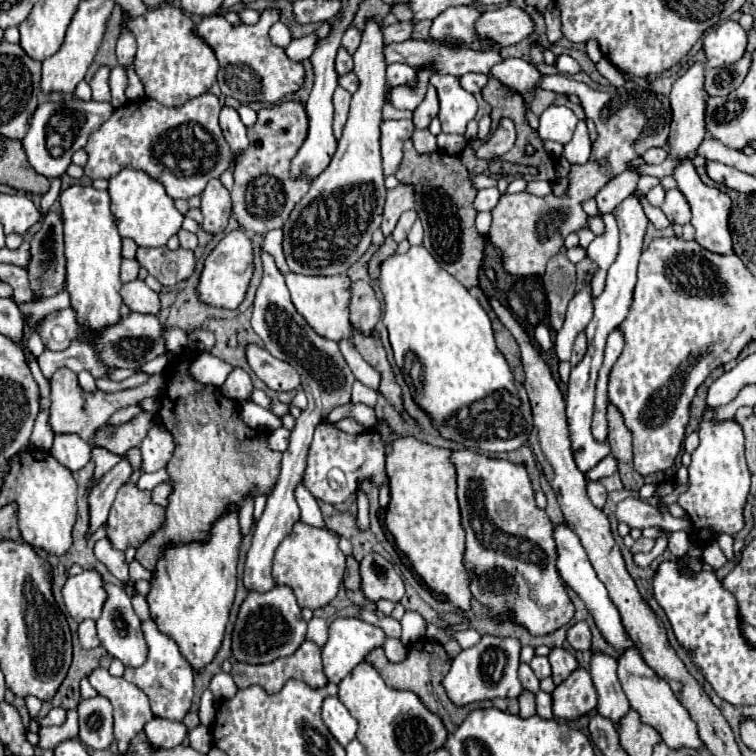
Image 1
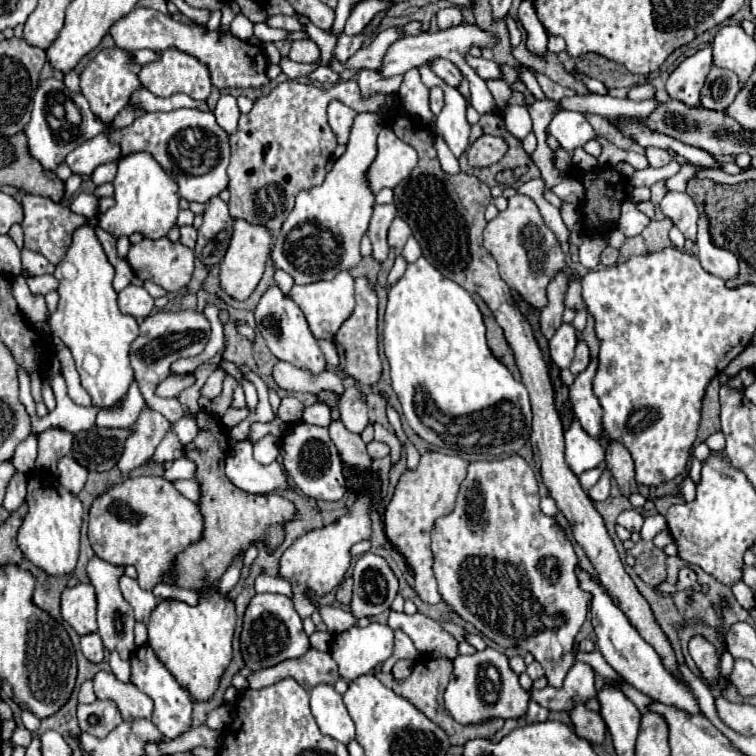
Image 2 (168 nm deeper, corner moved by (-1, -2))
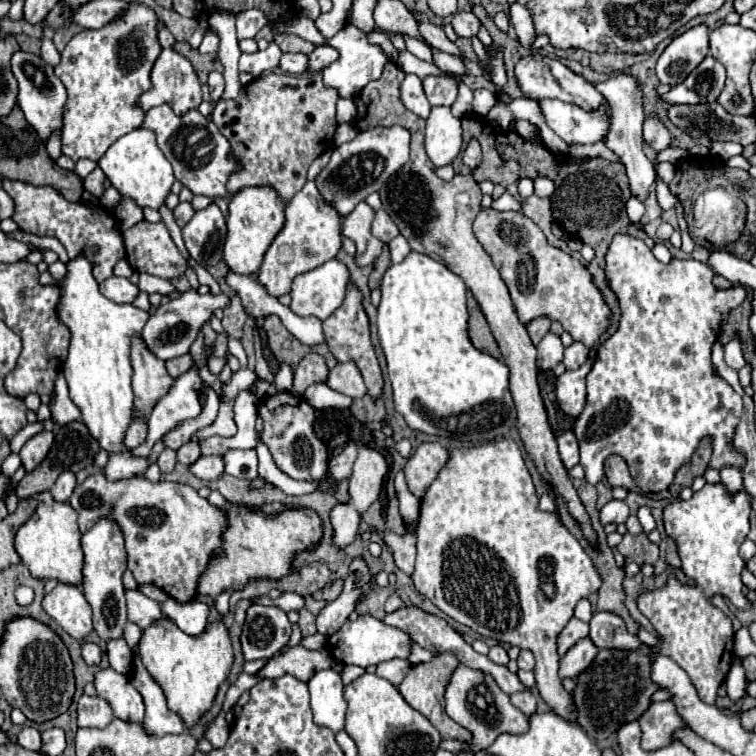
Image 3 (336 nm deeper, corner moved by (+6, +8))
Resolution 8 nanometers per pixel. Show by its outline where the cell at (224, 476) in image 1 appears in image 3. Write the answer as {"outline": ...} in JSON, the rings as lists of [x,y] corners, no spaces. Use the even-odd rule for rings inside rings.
{"outline":[[[232,505],[224,533],[224,555],[214,557],[202,573],[198,593],[218,597],[222,591],[242,591],[254,579],[278,581],[292,571],[292,561],[300,551],[320,545],[322,535],[322,519],[312,509],[288,509],[278,517],[266,517],[264,513],[250,513],[240,505]]]}

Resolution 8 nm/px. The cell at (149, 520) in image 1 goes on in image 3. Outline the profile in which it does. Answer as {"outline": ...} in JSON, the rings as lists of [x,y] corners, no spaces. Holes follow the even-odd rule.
{"outline":[[[94,473],[82,485],[78,485],[70,497],[70,507],[78,513],[78,527],[82,533],[88,531],[102,515],[108,515],[112,505],[116,507],[116,511],[112,513],[114,521],[120,523],[120,529],[126,539],[128,569],[132,571],[136,583],[158,585],[178,603],[188,603],[196,599],[198,577],[208,569],[212,557],[222,555],[222,533],[226,531],[226,513],[202,499],[190,485],[170,481],[150,483],[146,477],[132,477],[126,481],[110,483],[102,473]]]}

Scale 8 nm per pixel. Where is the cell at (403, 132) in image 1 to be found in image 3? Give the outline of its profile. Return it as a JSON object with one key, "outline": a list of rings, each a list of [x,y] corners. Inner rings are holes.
{"outline":[[[400,125],[374,127],[364,133],[358,133],[354,141],[348,141],[346,145],[336,147],[330,157],[330,163],[318,173],[314,181],[318,185],[318,191],[322,193],[322,199],[330,201],[330,205],[334,205],[340,217],[346,217],[370,193],[380,191],[386,179],[408,161],[408,155],[410,155],[408,129]]]}

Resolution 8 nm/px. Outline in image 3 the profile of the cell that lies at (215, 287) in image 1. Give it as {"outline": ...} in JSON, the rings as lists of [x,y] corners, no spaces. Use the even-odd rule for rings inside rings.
{"outline":[[[272,185],[260,187],[246,187],[240,189],[230,199],[230,213],[228,213],[228,237],[224,245],[224,261],[228,263],[230,271],[240,275],[254,275],[268,251],[270,243],[284,227],[284,201],[278,197],[278,191]]]}

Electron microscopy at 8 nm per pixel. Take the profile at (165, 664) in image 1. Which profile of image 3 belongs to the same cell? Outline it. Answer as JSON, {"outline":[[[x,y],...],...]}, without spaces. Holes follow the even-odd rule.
{"outline":[[[136,657],[132,663],[132,685],[140,691],[146,705],[146,717],[142,723],[146,733],[154,737],[162,737],[162,735],[184,731],[182,719],[166,707],[166,697],[160,685],[148,675],[140,657]]]}

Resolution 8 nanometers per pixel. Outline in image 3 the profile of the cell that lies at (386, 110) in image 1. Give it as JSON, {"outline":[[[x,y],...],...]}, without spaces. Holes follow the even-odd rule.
{"outline":[[[318,45],[310,55],[308,55],[308,67],[306,71],[322,71],[324,67],[328,67],[330,63],[334,63],[338,59],[338,51],[334,47],[324,47]]]}

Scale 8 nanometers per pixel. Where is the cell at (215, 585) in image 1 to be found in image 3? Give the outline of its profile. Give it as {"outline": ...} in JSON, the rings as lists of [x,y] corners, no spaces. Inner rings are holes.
{"outline":[[[162,617],[142,633],[140,659],[150,677],[154,677],[154,681],[166,693],[166,703],[170,705],[170,709],[174,709],[174,713],[182,717],[182,723],[186,727],[194,727],[200,717],[210,711],[218,687],[228,677],[234,661],[232,643],[222,619],[208,625],[202,635],[190,637],[166,617]]]}

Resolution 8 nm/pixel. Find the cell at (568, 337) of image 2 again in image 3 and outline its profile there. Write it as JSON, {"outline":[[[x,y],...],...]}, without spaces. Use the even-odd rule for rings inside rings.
{"outline":[[[548,333],[536,347],[538,351],[538,369],[540,371],[552,371],[560,361],[562,361],[562,353],[564,353],[564,347],[562,347],[562,341],[558,335],[554,333]]]}

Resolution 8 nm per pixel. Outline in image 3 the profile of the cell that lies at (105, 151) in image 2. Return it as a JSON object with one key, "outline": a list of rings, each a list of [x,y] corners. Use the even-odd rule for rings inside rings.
{"outline":[[[130,1],[128,9],[120,13],[114,21],[106,23],[102,29],[84,29],[76,33],[64,51],[60,53],[60,63],[54,67],[56,77],[64,83],[68,91],[68,101],[62,117],[62,153],[68,155],[72,161],[78,159],[92,159],[98,161],[102,153],[122,135],[136,129],[144,121],[144,111],[138,109],[138,97],[150,89],[150,69],[162,51],[158,43],[158,25],[160,19],[144,3]]]}

